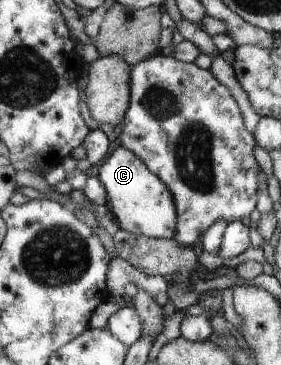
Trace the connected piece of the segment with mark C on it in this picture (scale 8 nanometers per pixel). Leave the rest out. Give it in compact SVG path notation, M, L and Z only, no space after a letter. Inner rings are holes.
M122 145L112 151L112 155L110 154L102 163L98 179L105 189L106 204L114 214L120 228L134 235L145 235L154 239L174 239L174 235L177 234L179 216L173 193L155 172L150 171L149 166L140 156L134 155L134 151L130 151L128 147L122 147Z

